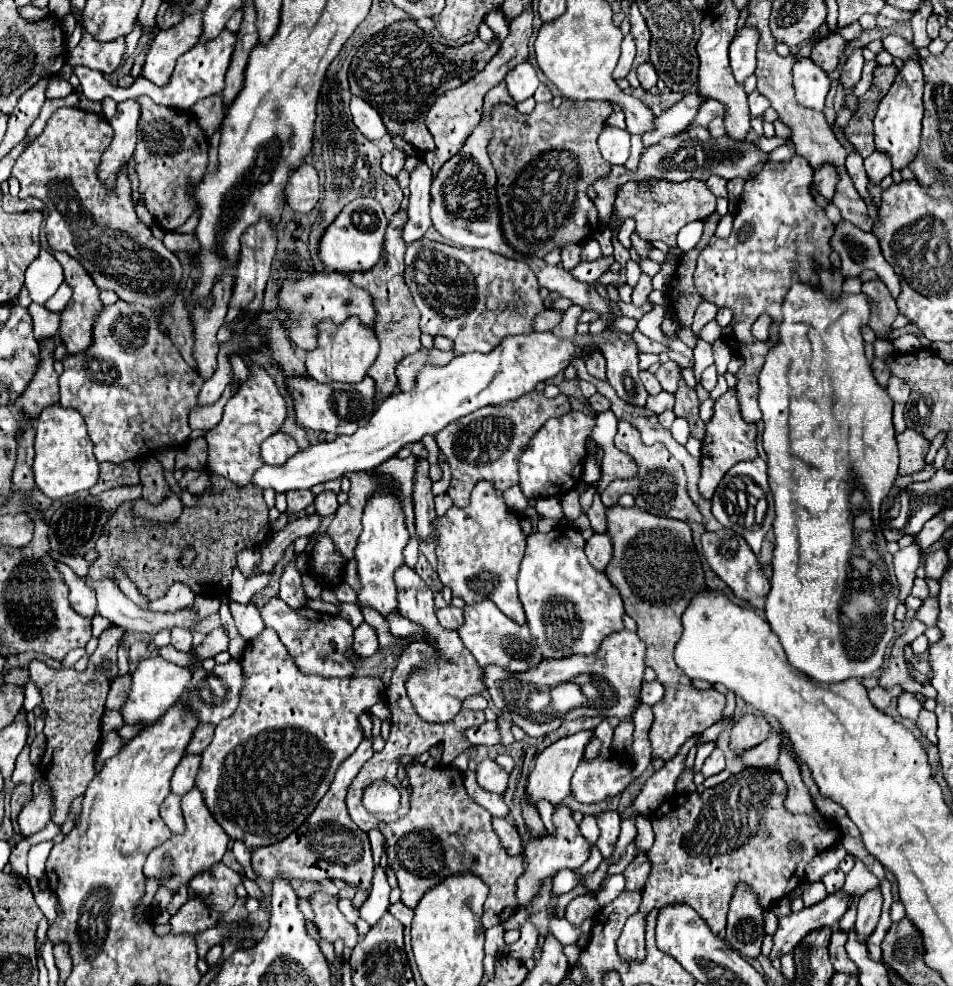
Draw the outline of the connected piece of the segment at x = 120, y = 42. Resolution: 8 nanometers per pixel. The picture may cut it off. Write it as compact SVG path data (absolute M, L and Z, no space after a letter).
M81 17L80 23L82 40L72 52L68 52L68 64L72 64L72 66L82 64L86 68L92 68L92 70L98 70L104 74L112 74L120 66L124 50L126 50L124 36L116 38L114 42L98 42L86 32Z

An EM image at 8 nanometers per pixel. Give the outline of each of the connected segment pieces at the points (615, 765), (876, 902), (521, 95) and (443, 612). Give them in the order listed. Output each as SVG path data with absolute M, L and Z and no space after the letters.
M602 720L600 726L598 726L594 732L596 732L596 738L602 740L602 752L600 752L600 756L598 756L596 760L592 760L592 762L582 760L580 766L576 768L574 776L572 776L572 794L576 796L578 802L584 802L584 804L588 804L588 802L600 802L600 800L604 800L604 798L608 798L608 796L620 794L620 792L624 792L624 790L630 786L630 782L632 782L632 766L626 762L626 758L614 756L612 750L610 750L612 726L610 726L606 720Z
M874 888L872 892L866 892L864 898L858 902L858 918L854 932L860 936L860 940L868 940L868 936L874 932L878 920L882 914L882 894L880 888Z
M520 62L516 64L516 68L506 72L506 84L508 84L508 92L516 102L522 102L530 96L534 96L540 80L536 76L536 70L532 68L530 62Z
M446 606L436 610L438 622L448 628L448 630L458 630L460 624L464 624L464 610L462 608L454 608L454 606Z

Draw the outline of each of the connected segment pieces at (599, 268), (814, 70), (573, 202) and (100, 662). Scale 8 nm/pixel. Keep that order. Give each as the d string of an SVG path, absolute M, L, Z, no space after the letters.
M598 260L598 262L586 262L586 264L578 264L576 268L570 270L570 274L576 278L576 280L584 280L584 282L594 282L600 274L606 272L610 260Z
M810 56L800 58L794 64L794 90L798 104L812 110L822 110L824 98L830 90L830 78L818 64L812 62Z
M578 100L576 104L564 102L560 108L554 108L550 102L546 102L546 104L536 104L536 108L534 108L530 114L520 114L520 112L516 110L516 106L510 106L510 104L504 104L504 102L492 106L492 112L490 112L490 116L492 116L492 118L490 118L490 124L492 124L492 138L490 138L490 142L488 142L488 154L490 154L490 160L492 160L492 164L494 164L494 168L496 168L496 174L498 174L496 190L498 190L498 198L500 198L504 236L506 236L506 240L508 240L518 252L522 252L522 254L526 254L526 256L540 256L540 258L544 258L544 256L552 250L552 246L560 246L560 248L562 248L562 246L566 246L568 242L578 242L578 244L582 244L582 242L590 236L590 232L596 232L596 230L598 230L596 206L594 206L594 202L586 196L586 188L592 186L598 178L602 178L602 176L606 176L606 174L610 172L610 164L600 156L598 142L596 142L598 134L600 134L602 128L604 128L604 120L606 120L610 114L612 114L612 104L610 104L610 102L602 102L602 100L596 100L596 102L594 102L594 100Z
M112 624L108 626L102 636L96 652L90 656L90 664L86 672L76 672L74 668L68 670L54 670L48 668L40 660L32 660L30 680L40 686L44 696L44 734L46 734L46 752L40 762L40 772L46 778L46 782L52 788L54 796L54 810L52 810L52 822L64 824L70 804L76 796L82 796L94 778L94 756L96 746L100 740L100 718L104 714L104 702L110 690L112 680L118 676L116 666L116 652L118 644L124 636L124 628Z

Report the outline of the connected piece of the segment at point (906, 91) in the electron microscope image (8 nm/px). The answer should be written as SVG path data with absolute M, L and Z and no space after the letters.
M906 60L904 68L898 72L896 82L890 92L880 100L878 112L874 118L874 136L876 150L884 152L892 160L892 170L906 168L920 150L920 130L922 130L922 92L924 92L924 74L916 60Z

